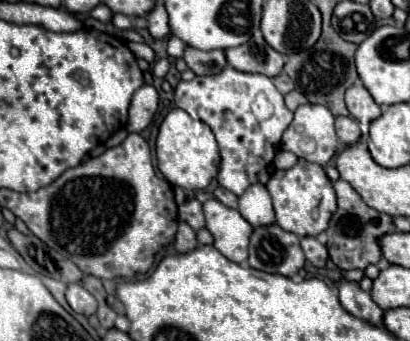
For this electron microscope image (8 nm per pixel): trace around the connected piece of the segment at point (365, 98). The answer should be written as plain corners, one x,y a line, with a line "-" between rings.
357,81
353,87
347,89
345,93
345,103
353,119
359,123
371,123
381,115
381,107
373,101
369,91
363,87
361,81

